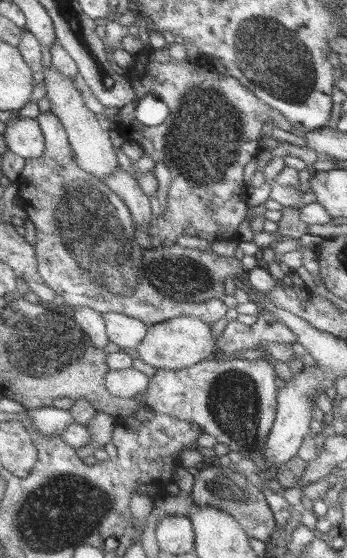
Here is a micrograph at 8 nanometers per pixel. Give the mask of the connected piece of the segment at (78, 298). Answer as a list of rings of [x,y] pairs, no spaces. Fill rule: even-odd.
[[[52,109],[41,113],[41,115],[37,118],[40,121],[46,137],[46,155],[39,160],[26,160],[26,166],[17,179],[17,183],[19,185],[19,195],[21,200],[29,208],[29,218],[37,227],[38,242],[36,243],[36,247],[39,259],[39,269],[42,272],[42,277],[46,283],[49,284],[51,288],[54,288],[55,292],[62,295],[62,297],[66,300],[66,303],[70,304],[71,307],[75,309],[77,309],[77,307],[92,307],[103,314],[107,312],[124,313],[144,321],[149,326],[154,326],[159,323],[166,322],[169,319],[181,317],[182,315],[194,315],[195,317],[198,317],[211,325],[213,325],[213,323],[217,323],[217,321],[221,321],[223,317],[227,317],[227,314],[229,313],[229,305],[227,305],[227,303],[225,303],[225,301],[221,298],[215,298],[205,303],[197,303],[187,299],[178,300],[173,296],[159,291],[159,289],[157,289],[157,287],[155,287],[155,285],[147,279],[145,259],[146,249],[137,240],[138,227],[136,226],[136,221],[134,220],[134,215],[131,208],[124,202],[124,199],[120,195],[115,193],[113,188],[107,185],[107,183],[101,181],[98,177],[91,175],[88,171],[85,171],[78,166],[75,152],[73,152],[73,145],[71,144],[67,129],[65,129],[65,125],[63,125],[63,120]]]

